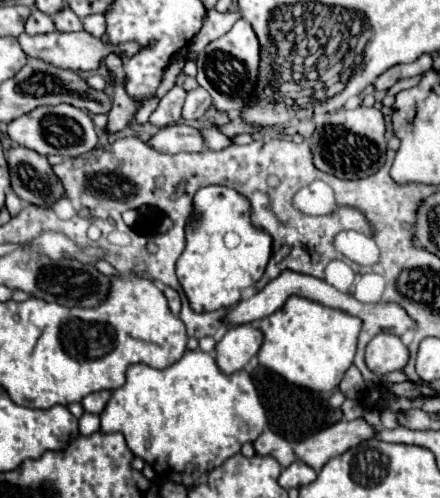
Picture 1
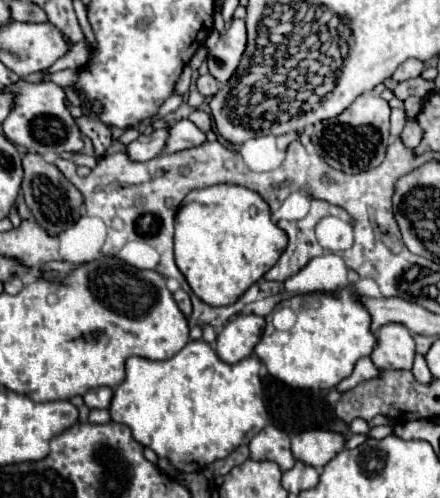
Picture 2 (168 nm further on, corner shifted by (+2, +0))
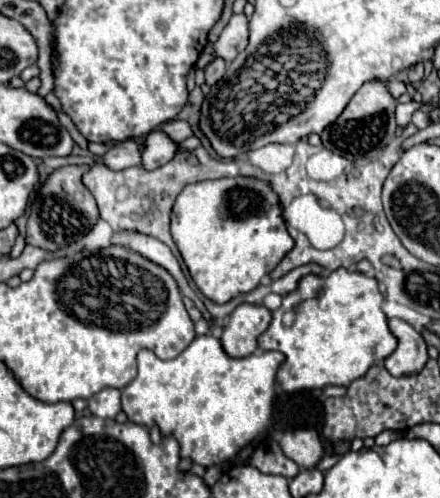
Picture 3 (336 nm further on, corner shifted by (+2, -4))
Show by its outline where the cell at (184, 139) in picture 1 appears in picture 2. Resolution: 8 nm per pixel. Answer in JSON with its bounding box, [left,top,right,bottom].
[126,130,166,162]

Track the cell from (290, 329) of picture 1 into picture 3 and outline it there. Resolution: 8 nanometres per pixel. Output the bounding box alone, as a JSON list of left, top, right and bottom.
[258,268,396,392]

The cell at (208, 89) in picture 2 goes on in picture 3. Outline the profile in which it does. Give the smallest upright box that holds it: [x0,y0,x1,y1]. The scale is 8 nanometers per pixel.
[204,58,226,86]

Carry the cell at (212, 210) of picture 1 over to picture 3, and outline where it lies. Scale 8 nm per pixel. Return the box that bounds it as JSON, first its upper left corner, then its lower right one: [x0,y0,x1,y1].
[172,178,294,304]

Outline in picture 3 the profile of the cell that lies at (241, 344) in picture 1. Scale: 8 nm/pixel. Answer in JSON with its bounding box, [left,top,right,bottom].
[220,304,270,358]

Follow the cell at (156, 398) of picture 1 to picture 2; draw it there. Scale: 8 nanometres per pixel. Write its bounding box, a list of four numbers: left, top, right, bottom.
[110,340,268,472]

